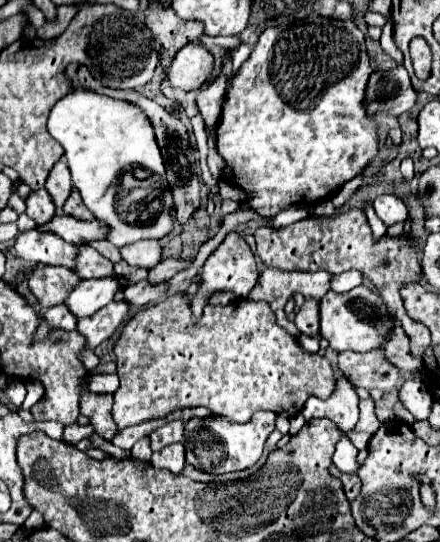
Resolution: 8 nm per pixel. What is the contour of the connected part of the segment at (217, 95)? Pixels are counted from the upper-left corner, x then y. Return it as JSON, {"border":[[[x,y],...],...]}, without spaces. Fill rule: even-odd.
{"border":[[[226,54],[222,72],[214,78],[214,82],[210,86],[200,90],[196,96],[198,110],[200,110],[204,124],[206,124],[206,132],[214,132],[214,128],[216,128],[216,122],[222,112],[224,94],[226,94],[226,80],[230,78],[230,74],[232,74],[232,56]]]}

